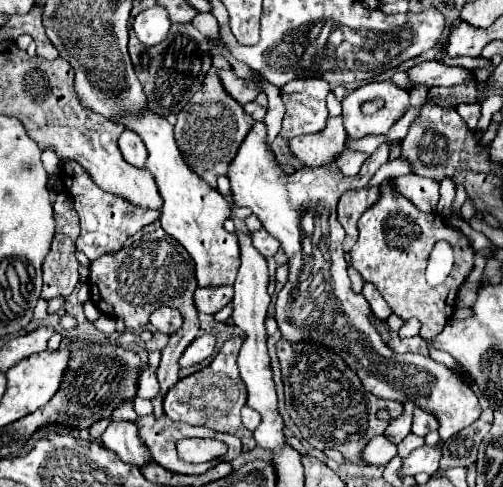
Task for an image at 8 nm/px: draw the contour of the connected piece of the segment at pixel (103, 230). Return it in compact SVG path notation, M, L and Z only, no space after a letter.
M77 161L63 163L63 187L69 193L69 197L75 205L75 211L79 215L79 223L81 223L81 231L79 231L75 245L89 259L97 259L107 253L117 253L123 247L123 243L127 241L127 237L131 237L145 225L153 223L155 219L159 219L157 211L137 209L119 197L111 197L109 193L103 193L99 187L95 187L91 177L85 173L85 169Z

